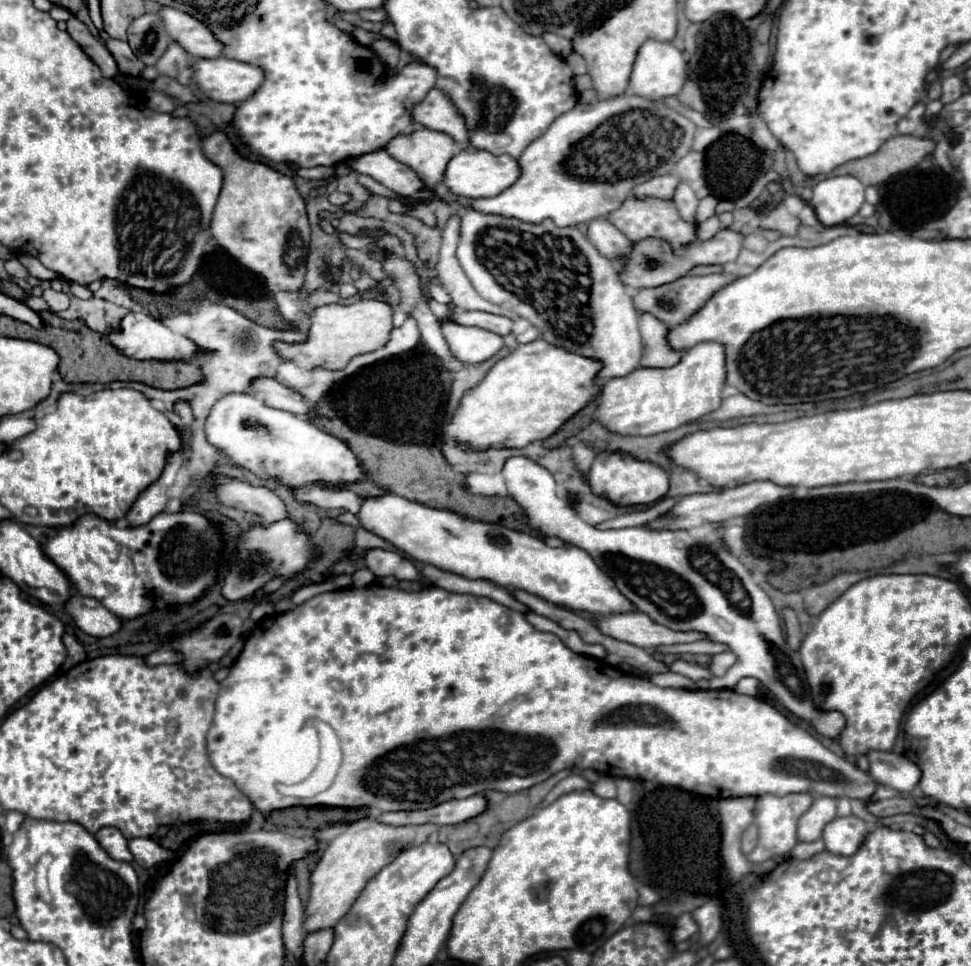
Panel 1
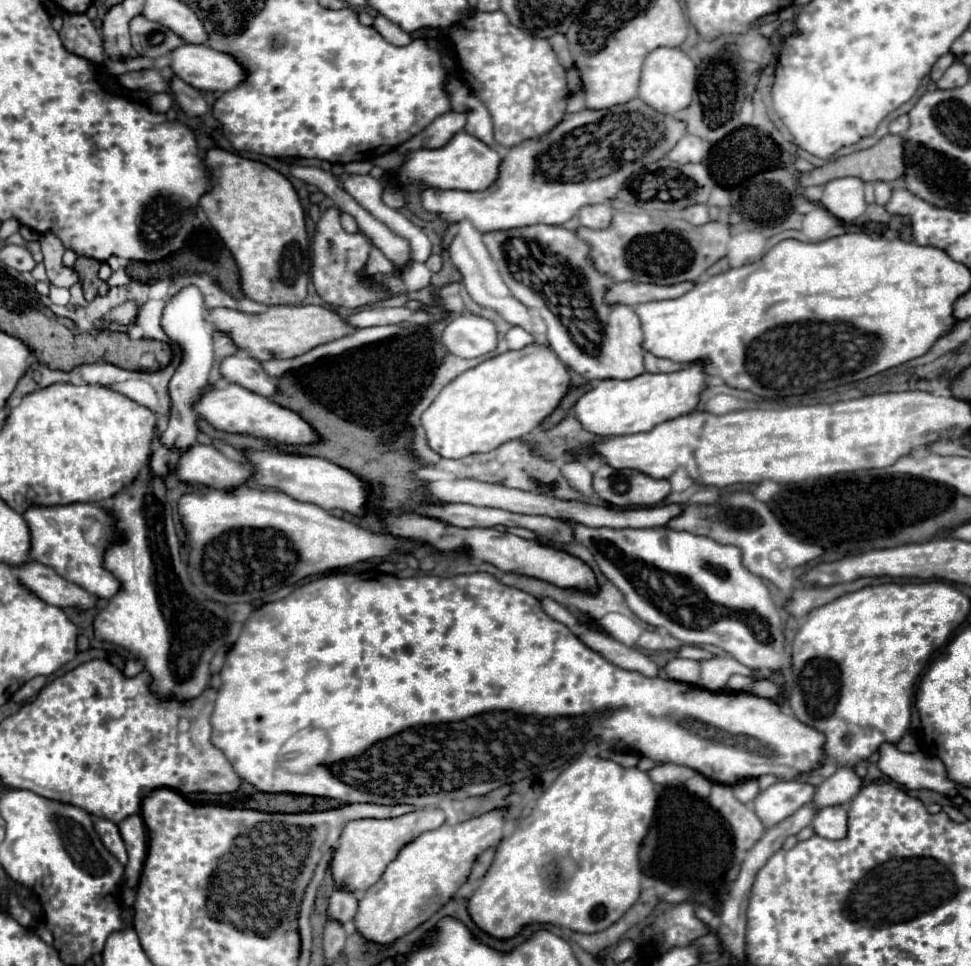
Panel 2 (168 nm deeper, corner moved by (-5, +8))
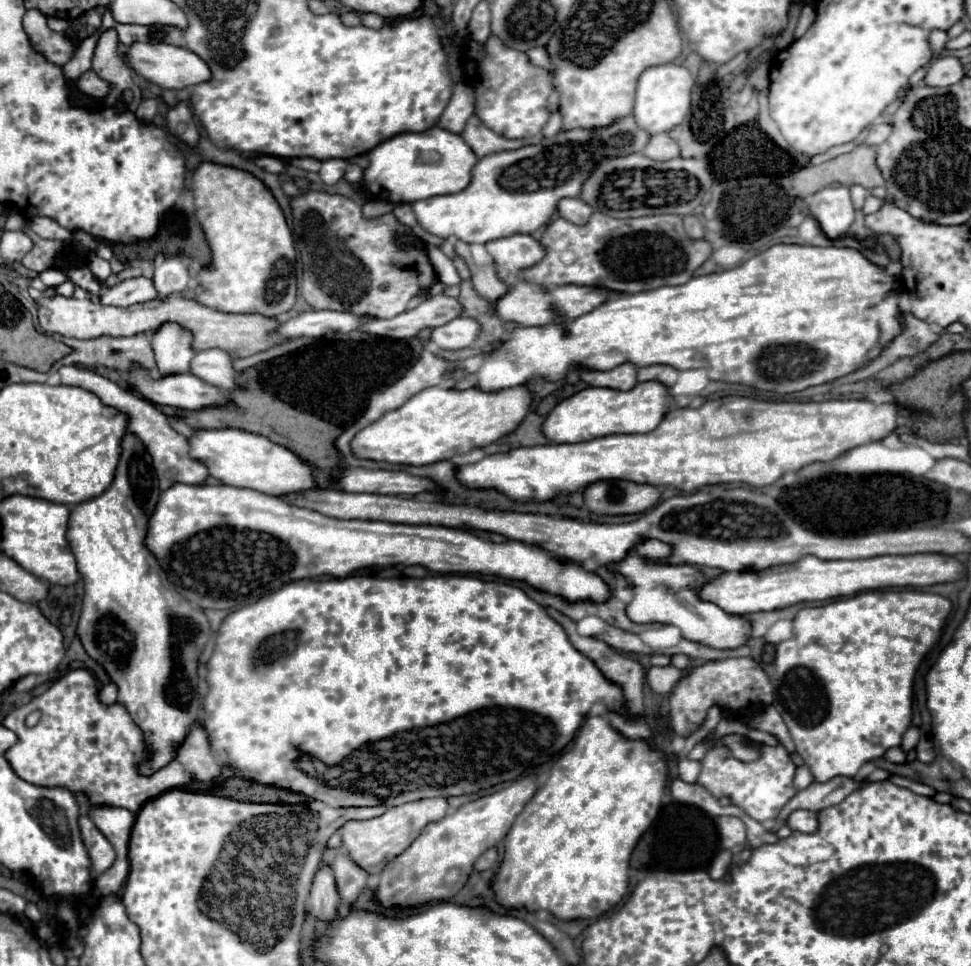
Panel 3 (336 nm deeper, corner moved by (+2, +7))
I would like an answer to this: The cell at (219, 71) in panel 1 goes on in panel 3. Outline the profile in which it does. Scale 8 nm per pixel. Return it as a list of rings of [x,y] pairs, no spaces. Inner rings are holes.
[[[132,43],[128,47],[128,53],[124,55],[124,61],[136,75],[162,89],[184,89],[188,85],[196,85],[210,79],[208,65],[200,57],[196,57],[196,53],[166,43]]]

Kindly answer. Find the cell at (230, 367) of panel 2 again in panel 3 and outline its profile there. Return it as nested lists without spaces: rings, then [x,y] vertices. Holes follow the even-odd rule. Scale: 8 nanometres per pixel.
[[[222,349],[196,351],[192,357],[190,373],[214,387],[222,387],[224,391],[236,389],[236,383],[234,383],[236,371],[232,367],[232,359]]]

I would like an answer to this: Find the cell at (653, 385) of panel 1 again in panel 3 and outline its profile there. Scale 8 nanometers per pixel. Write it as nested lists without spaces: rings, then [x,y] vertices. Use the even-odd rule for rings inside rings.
[[[656,381],[638,383],[630,391],[588,387],[560,401],[544,419],[542,433],[550,443],[580,443],[612,433],[650,433],[666,413],[666,387]]]

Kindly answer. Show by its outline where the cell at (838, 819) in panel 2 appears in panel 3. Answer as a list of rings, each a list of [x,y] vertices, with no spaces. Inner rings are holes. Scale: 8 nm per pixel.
[[[796,809],[788,815],[788,821],[786,825],[792,829],[792,831],[802,831],[802,833],[812,833],[816,831],[818,823],[816,823],[816,813],[812,811],[804,811],[804,809]]]

